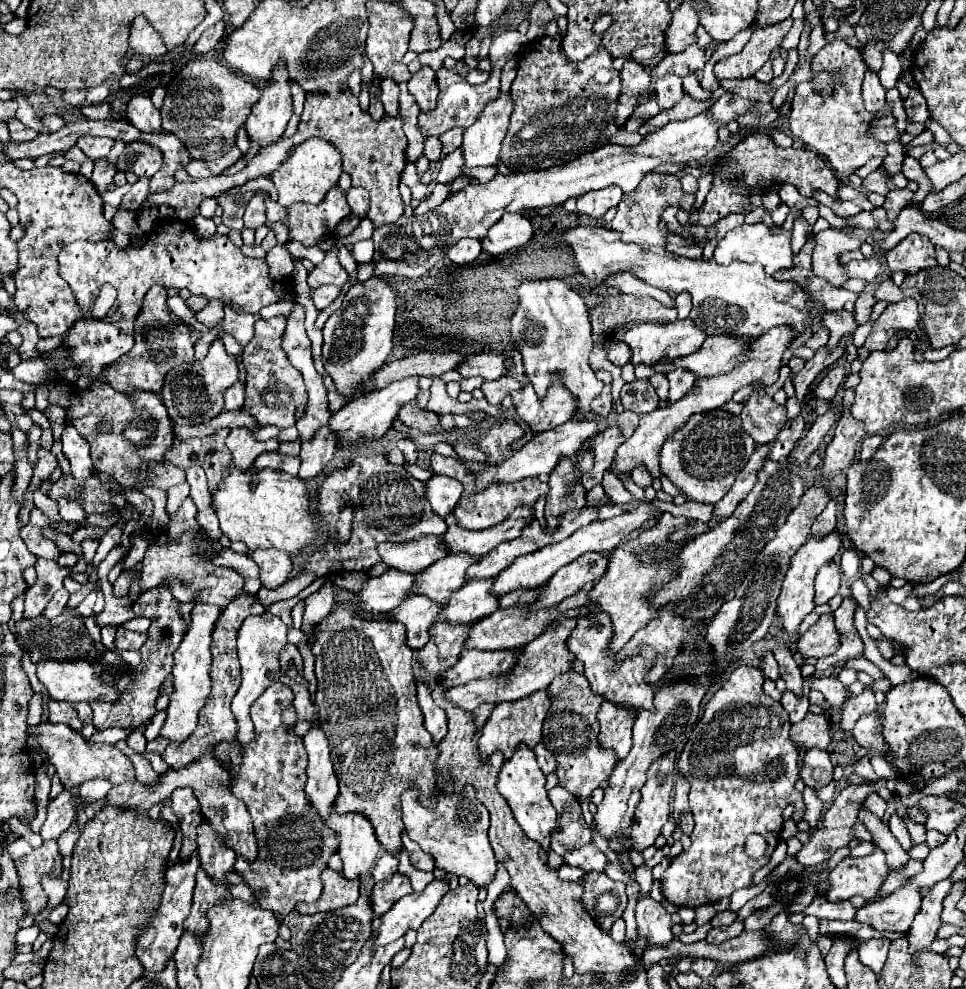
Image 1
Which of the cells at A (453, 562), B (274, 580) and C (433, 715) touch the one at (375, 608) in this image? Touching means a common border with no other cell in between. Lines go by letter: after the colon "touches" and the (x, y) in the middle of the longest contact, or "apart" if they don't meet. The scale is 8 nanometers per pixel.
A: touches (410, 585)
B: apart
C: apart

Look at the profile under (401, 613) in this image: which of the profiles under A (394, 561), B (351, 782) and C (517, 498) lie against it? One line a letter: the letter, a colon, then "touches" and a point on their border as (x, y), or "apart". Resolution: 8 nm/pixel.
A: apart
B: touches (404, 630)
C: apart

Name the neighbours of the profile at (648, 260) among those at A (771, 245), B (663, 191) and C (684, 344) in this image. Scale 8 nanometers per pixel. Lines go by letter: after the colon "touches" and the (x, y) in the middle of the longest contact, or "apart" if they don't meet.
A: touches (744, 262)
B: touches (635, 242)
C: touches (697, 326)

